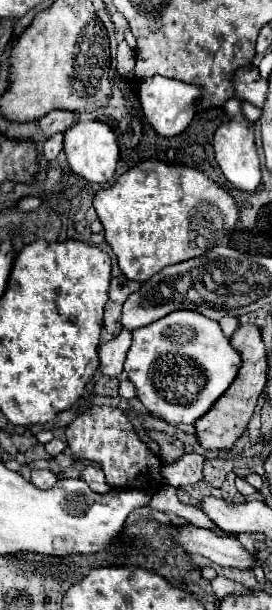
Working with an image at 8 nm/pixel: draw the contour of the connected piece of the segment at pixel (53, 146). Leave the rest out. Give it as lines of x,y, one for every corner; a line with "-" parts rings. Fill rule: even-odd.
58,132
54,136
50,136
44,144
44,156
46,160
54,160
60,152
62,152
62,146
64,146
64,132

